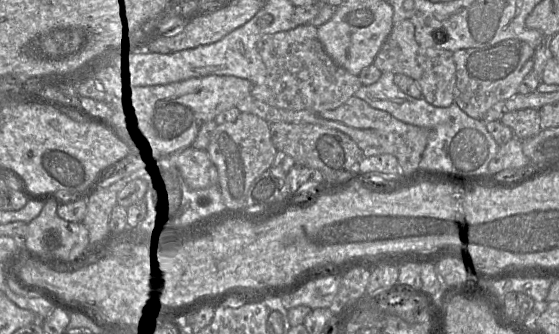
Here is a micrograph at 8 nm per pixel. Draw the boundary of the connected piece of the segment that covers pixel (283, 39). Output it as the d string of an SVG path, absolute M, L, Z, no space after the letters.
M311 24L297 26L289 31L263 36L257 43L257 50L266 66L266 78L262 84L254 85L251 95L274 107L286 110L327 111L343 105L363 85L359 76L338 66L325 52L317 37L318 28Z

